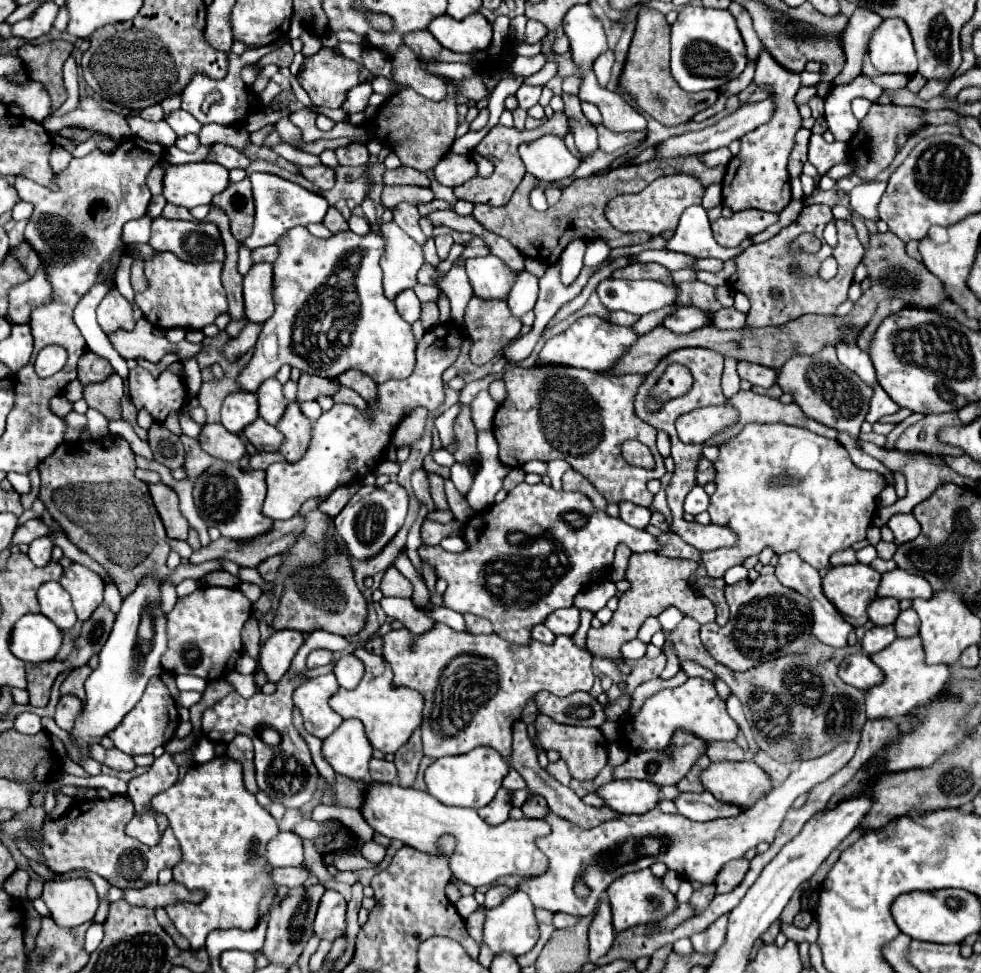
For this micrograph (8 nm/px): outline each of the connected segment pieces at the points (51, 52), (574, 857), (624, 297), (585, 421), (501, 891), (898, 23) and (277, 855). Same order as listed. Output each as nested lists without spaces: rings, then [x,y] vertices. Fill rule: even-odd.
[[[48,41],[42,45],[26,43],[18,49],[20,59],[24,61],[24,67],[36,67],[36,81],[40,81],[44,87],[48,87],[48,93],[52,97],[52,107],[60,107],[68,93],[62,83],[62,65],[72,53],[74,45],[68,41]]]
[[[852,735],[850,743],[838,745],[834,751],[818,759],[802,761],[800,767],[792,771],[784,783],[776,785],[766,797],[762,797],[762,801],[736,817],[700,823],[688,821],[688,817],[680,813],[670,815],[662,813],[660,809],[652,809],[650,813],[642,815],[622,815],[620,819],[606,821],[594,829],[580,829],[580,825],[572,825],[572,821],[564,821],[562,817],[556,817],[556,813],[548,811],[542,819],[550,823],[552,833],[538,839],[538,847],[546,853],[550,869],[540,877],[522,879],[518,883],[518,889],[530,897],[534,907],[542,907],[552,913],[572,913],[584,917],[596,911],[602,893],[614,879],[630,871],[646,869],[656,861],[662,861],[668,869],[674,869],[686,881],[700,881],[702,885],[710,885],[728,861],[744,857],[748,849],[754,849],[762,841],[772,843],[794,799],[842,769],[852,759],[858,739],[858,735]],[[580,873],[584,873],[586,883],[592,887],[592,893],[586,899],[578,899],[572,889],[574,879]]]
[[[602,279],[596,287],[602,305],[608,311],[626,311],[646,315],[676,301],[678,287],[662,285],[658,281],[628,281],[628,279]]]
[[[534,365],[534,367],[510,367],[504,373],[504,383],[508,389],[506,401],[498,407],[494,415],[494,435],[498,439],[500,447],[500,461],[508,467],[522,467],[526,461],[554,461],[554,459],[564,459],[568,461],[578,473],[582,473],[596,489],[598,493],[608,501],[608,503],[622,503],[622,501],[632,501],[642,507],[650,507],[654,495],[648,491],[646,483],[650,479],[660,479],[666,473],[664,467],[664,457],[656,449],[656,429],[652,425],[642,423],[636,417],[634,411],[634,397],[638,393],[638,387],[644,383],[646,375],[602,375],[602,373],[592,373],[584,369],[572,369],[564,365]],[[628,439],[638,439],[644,443],[654,459],[656,467],[652,471],[640,467],[632,467],[620,455],[620,445]]]
[[[490,885],[490,889],[486,891],[486,903],[484,905],[488,909],[496,907],[496,905],[500,905],[506,899],[508,893],[510,893],[510,889],[506,885]]]
[[[898,17],[884,19],[870,39],[870,61],[880,73],[916,73],[916,55],[906,23]]]
[[[278,833],[266,851],[266,859],[272,867],[288,867],[304,863],[304,841],[296,833]]]

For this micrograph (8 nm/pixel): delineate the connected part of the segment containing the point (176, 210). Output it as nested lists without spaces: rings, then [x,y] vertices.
[[[168,203],[168,205],[164,207],[162,215],[164,215],[166,219],[188,219],[188,221],[190,221],[190,211],[184,209],[184,207],[172,205],[172,203]]]

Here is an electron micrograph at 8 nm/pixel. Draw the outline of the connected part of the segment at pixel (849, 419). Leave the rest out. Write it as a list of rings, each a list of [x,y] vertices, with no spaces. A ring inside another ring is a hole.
[[[826,347],[810,357],[794,355],[780,369],[778,385],[784,393],[790,393],[794,397],[794,403],[804,411],[804,415],[826,427],[834,427],[838,433],[848,433],[850,437],[858,439],[860,425],[868,413],[872,389],[858,375],[840,365],[834,347]]]

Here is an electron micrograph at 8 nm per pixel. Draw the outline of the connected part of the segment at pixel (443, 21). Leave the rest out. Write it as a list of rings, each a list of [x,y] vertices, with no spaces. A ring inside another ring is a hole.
[[[474,13],[462,21],[456,21],[450,15],[436,17],[428,25],[428,31],[434,33],[442,47],[462,55],[480,53],[492,43],[492,25],[480,13]]]

